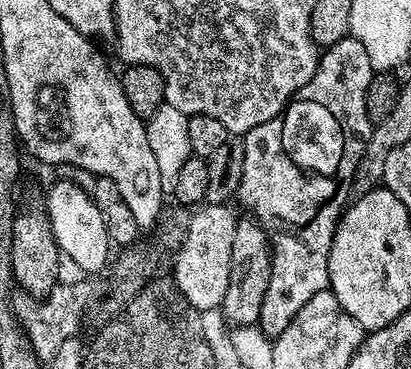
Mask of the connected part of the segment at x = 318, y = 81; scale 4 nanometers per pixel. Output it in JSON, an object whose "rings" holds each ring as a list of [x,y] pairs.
{"rings":[[[349,37],[326,48],[320,56],[314,77],[302,85],[304,93],[316,97],[316,105],[320,103],[320,107],[332,115],[340,133],[340,157],[336,167],[328,173],[306,167],[290,155],[284,145],[286,117],[282,113],[242,136],[244,160],[236,199],[268,234],[268,244],[272,247],[270,285],[266,285],[258,324],[263,335],[281,335],[298,309],[302,309],[314,293],[329,290],[330,245],[342,208],[350,195],[352,178],[356,176],[356,168],[360,166],[374,126],[366,113],[366,89],[373,74],[370,57],[362,41]]]}

